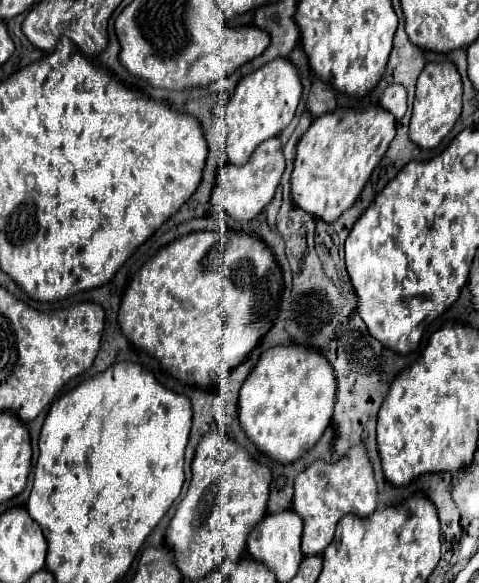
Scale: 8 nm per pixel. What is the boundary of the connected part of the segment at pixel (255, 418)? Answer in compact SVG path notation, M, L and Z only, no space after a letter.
M288 345L266 349L240 389L238 419L248 439L278 463L292 463L312 449L332 419L336 377L318 349Z

